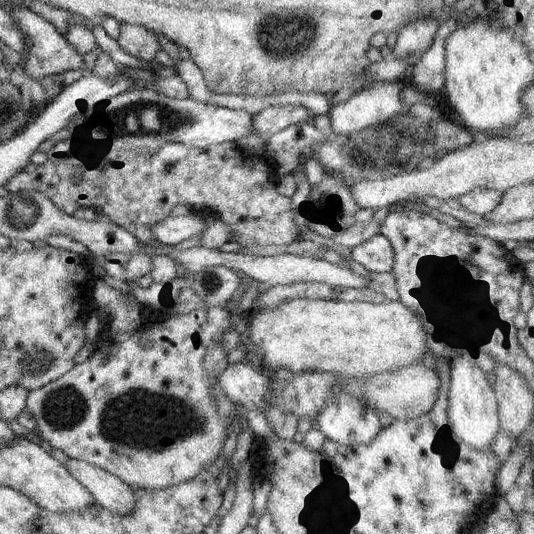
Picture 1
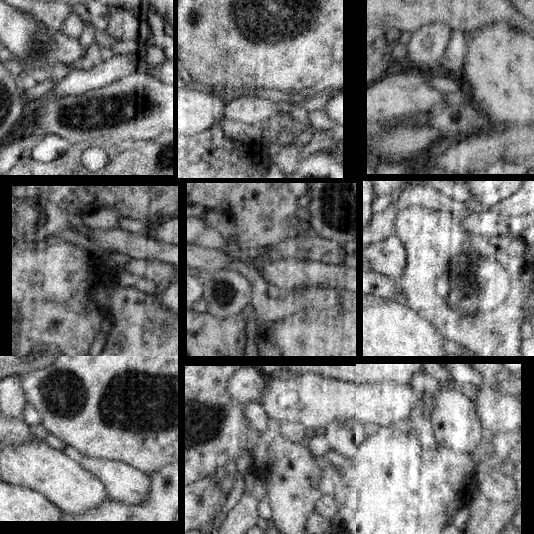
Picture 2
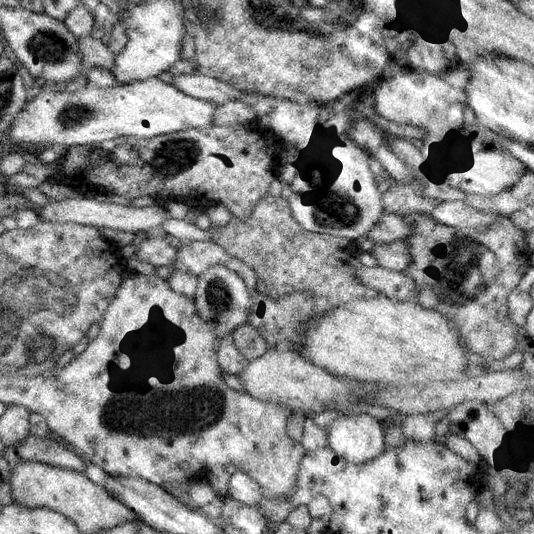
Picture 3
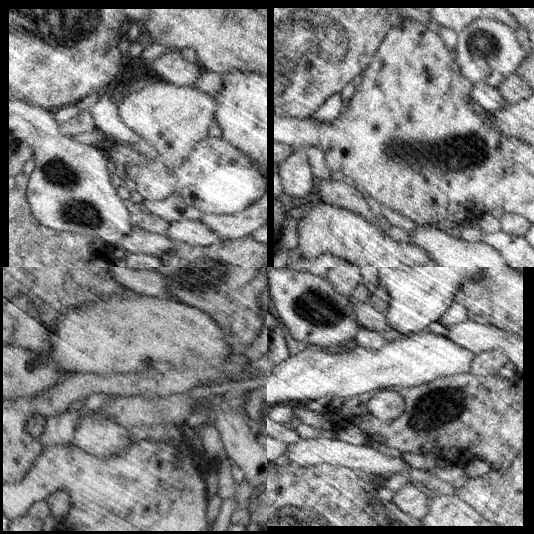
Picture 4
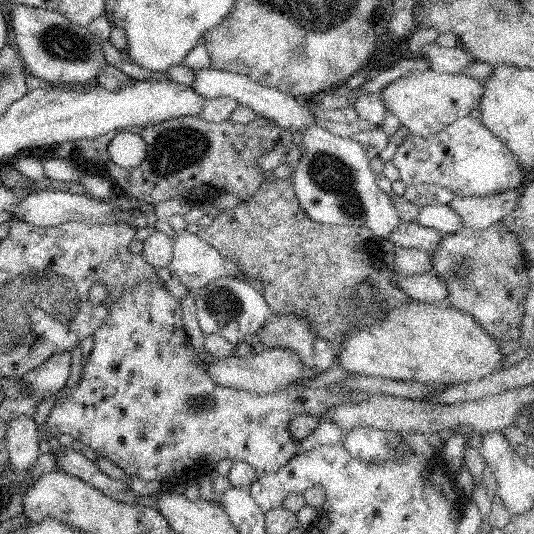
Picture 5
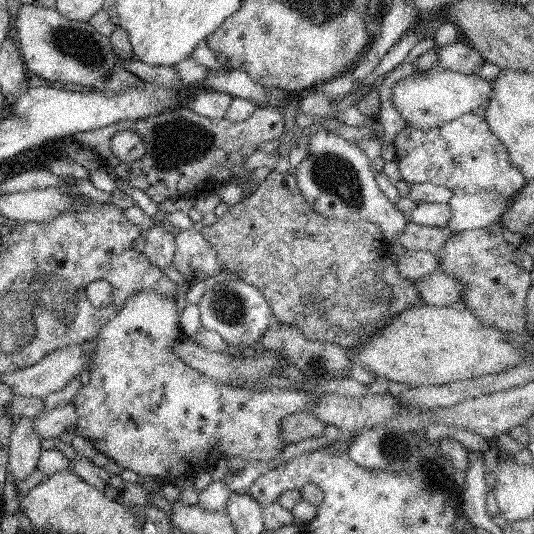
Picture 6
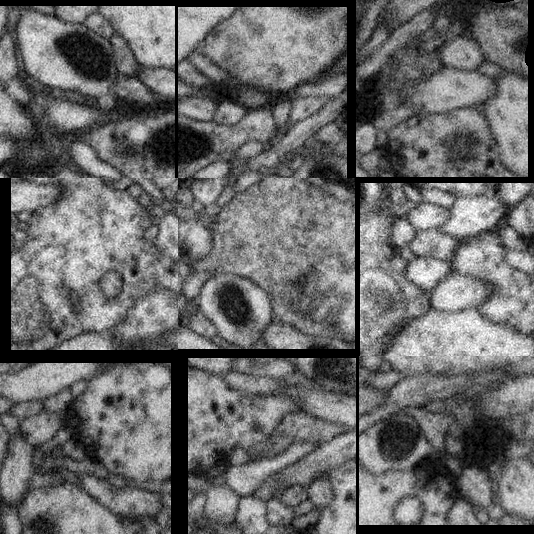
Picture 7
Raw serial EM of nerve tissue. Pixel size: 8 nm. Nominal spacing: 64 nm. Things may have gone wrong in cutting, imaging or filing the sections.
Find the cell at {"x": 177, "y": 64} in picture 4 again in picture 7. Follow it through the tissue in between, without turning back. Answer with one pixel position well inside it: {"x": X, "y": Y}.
{"x": 464, "y": 54}

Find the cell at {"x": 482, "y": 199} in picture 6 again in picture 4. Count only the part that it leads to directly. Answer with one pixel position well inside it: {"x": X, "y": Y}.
{"x": 229, "y": 227}

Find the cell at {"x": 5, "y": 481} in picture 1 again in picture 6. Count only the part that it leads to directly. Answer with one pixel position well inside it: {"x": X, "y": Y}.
{"x": 63, "y": 503}

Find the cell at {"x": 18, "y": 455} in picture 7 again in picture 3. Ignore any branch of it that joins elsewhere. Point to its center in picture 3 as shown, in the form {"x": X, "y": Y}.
{"x": 12, "y": 428}

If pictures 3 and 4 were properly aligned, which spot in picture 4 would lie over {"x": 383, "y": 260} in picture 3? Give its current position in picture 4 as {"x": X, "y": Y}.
{"x": 125, "y": 266}

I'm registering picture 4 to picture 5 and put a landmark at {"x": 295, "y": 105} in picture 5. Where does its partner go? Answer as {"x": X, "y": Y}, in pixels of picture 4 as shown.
{"x": 36, "y": 113}

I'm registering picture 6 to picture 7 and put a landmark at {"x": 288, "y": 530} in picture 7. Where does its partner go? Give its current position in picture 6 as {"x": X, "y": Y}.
{"x": 279, "y": 529}

